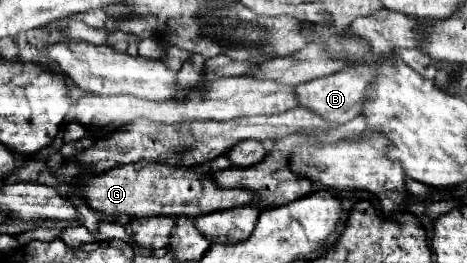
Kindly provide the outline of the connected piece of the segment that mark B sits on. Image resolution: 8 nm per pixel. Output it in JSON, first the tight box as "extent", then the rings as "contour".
{"extent":[297,67,375,125],"contour":[[[349,67],[349,69],[341,69],[333,75],[327,77],[319,77],[307,83],[297,85],[297,101],[301,107],[317,113],[319,117],[323,117],[329,123],[337,123],[343,125],[347,121],[351,121],[353,117],[357,117],[361,113],[361,105],[363,105],[363,91],[367,89],[367,85],[373,81],[375,71],[371,67]]]}

